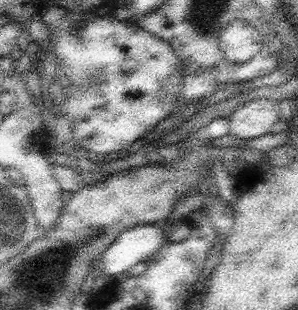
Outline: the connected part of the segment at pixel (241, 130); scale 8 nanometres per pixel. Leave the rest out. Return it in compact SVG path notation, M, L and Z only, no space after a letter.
M257 99L246 102L230 114L230 135L250 141L268 135L280 118L280 100Z

